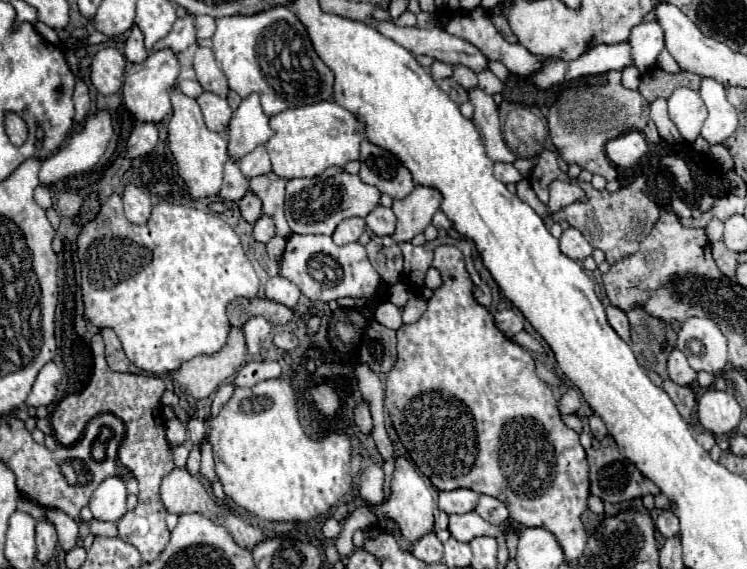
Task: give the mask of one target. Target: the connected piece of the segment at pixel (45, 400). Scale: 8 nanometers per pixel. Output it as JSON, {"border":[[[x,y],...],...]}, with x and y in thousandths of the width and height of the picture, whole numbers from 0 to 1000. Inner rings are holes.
{"border":[[[68,634],[63,636],[55,650],[52,650],[52,661],[39,689],[39,699],[36,699],[36,710],[39,714],[66,714],[71,703],[74,703],[74,692],[76,692],[76,678],[83,668],[83,654],[78,641]]]}

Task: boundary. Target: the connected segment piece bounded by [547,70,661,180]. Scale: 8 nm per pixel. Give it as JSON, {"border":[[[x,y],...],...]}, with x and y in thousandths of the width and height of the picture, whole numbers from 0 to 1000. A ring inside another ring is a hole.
{"border":[[[826,123],[813,127],[813,148],[775,151],[756,158],[735,190],[732,214],[735,214],[738,250],[743,253],[748,274],[759,288],[775,288],[780,299],[788,299],[791,306],[802,306],[810,316],[826,313],[826,299],[799,299],[799,285],[807,288],[802,295],[815,295],[815,281],[810,274],[813,246],[826,243],[831,232],[842,232],[842,228],[861,232],[871,250],[885,246],[877,218],[869,207],[866,176],[861,176],[861,169],[853,158],[834,155],[831,127]]]}

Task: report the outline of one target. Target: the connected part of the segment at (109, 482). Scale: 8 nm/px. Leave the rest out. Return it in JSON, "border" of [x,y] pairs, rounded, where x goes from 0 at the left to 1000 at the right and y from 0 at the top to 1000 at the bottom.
{"border":[[[149,837],[149,840],[141,840],[133,851],[133,858],[122,868],[119,893],[127,914],[157,917],[170,900],[167,879],[170,879],[170,865],[167,865],[165,844],[159,837]]]}

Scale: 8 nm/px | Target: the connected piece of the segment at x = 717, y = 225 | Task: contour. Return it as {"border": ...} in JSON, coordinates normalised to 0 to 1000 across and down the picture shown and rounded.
{"border":[[[954,383],[946,397],[944,397],[944,408],[946,408],[946,418],[952,425],[960,425],[960,422],[968,422],[968,390],[963,383]]]}

